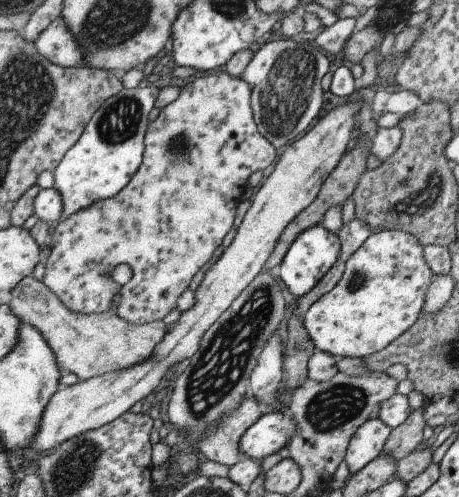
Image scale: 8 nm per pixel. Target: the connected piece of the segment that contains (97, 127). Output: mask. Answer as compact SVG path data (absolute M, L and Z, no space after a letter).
M143 84L130 89L121 89L117 94L110 96L88 120L81 136L67 149L59 164L52 170L54 178L53 188L59 192L62 198L62 215L58 221L66 219L66 216L75 211L83 210L94 203L95 199L112 197L116 192L129 182L135 174L142 159L144 151L144 134L147 126L147 114L153 108L158 88L153 84Z

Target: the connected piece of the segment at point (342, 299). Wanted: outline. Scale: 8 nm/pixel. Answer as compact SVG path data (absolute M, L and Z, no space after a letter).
M399 231L371 233L344 262L339 281L320 296L304 314L302 325L314 350L334 355L335 358L364 358L385 348L405 332L419 316L425 292L435 275L424 259L422 244L412 234Z

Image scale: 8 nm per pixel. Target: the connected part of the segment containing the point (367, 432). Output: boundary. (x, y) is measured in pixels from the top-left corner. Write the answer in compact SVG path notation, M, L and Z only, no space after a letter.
M379 417L366 420L356 428L344 452L351 475L379 456L389 433L390 428Z

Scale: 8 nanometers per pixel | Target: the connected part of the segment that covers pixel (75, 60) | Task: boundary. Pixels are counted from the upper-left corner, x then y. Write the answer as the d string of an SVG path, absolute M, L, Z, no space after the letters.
M61 17L52 19L47 26L38 34L34 40L34 47L43 58L49 60L54 65L60 67L87 67L82 66L84 62L84 50L78 45L71 31L68 31L67 25Z

